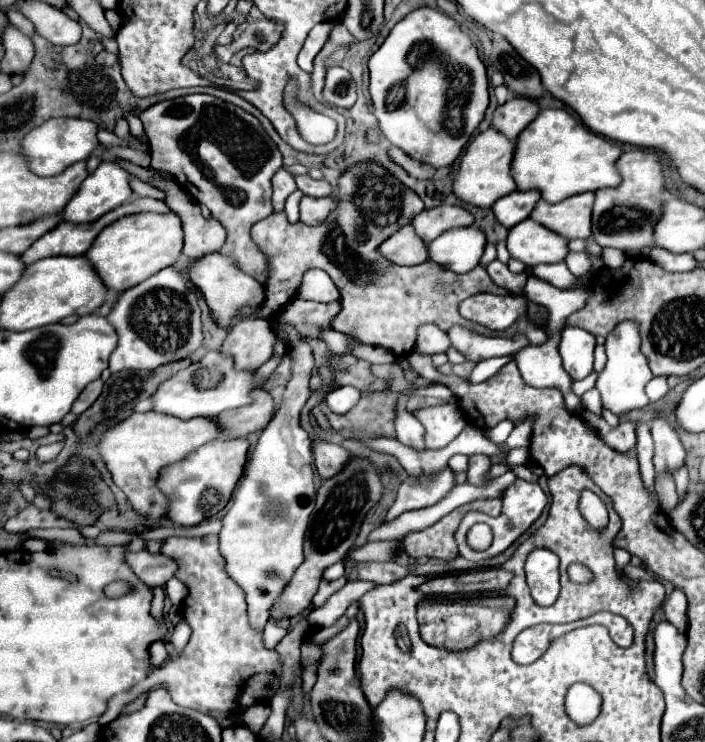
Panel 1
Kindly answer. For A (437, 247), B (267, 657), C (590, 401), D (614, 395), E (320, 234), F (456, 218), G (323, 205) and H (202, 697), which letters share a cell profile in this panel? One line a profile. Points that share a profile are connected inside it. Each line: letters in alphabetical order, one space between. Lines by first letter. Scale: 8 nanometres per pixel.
A
B H
C
D
E
F
G

